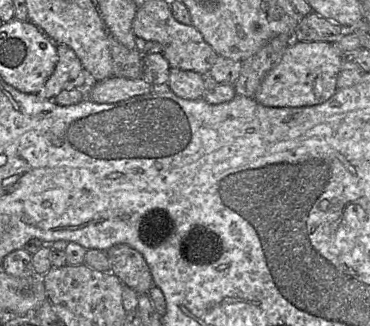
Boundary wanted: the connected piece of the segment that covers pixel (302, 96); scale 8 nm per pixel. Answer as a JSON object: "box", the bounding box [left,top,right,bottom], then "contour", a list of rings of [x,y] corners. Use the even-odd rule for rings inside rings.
{"box":[253,41,345,107],"contour":[[[292,41],[263,79],[253,97],[267,107],[305,107],[328,101],[338,90],[337,78],[345,58],[329,42]]]}

